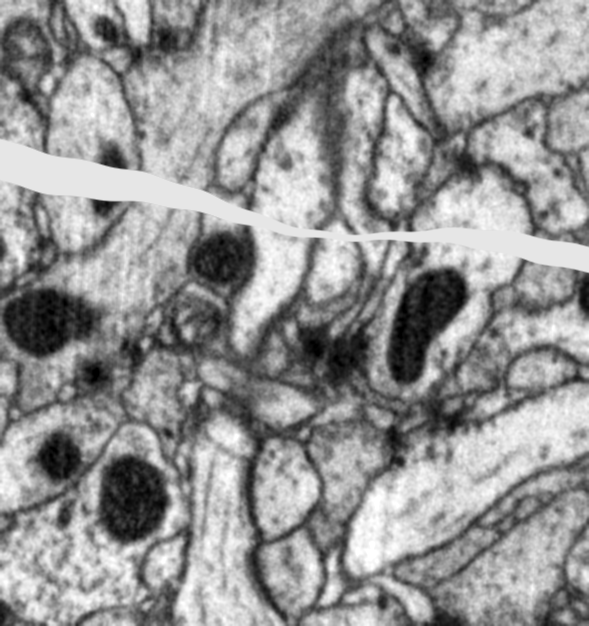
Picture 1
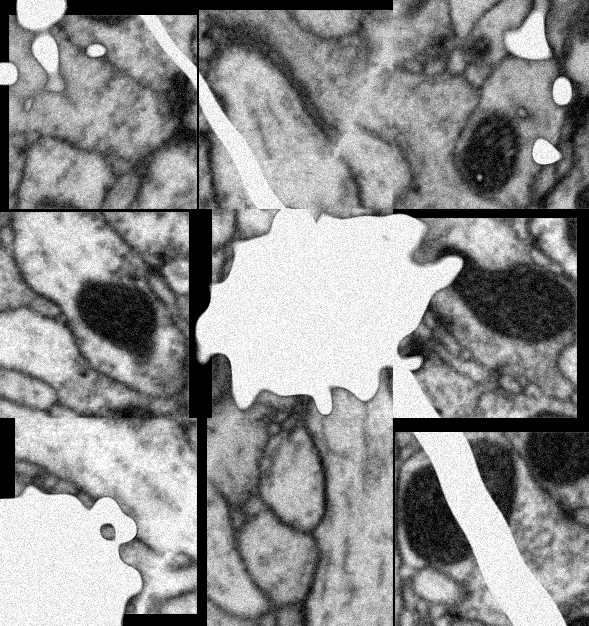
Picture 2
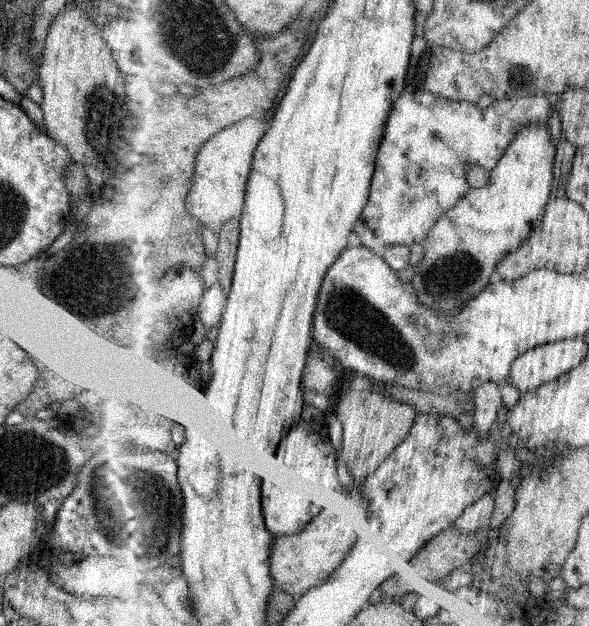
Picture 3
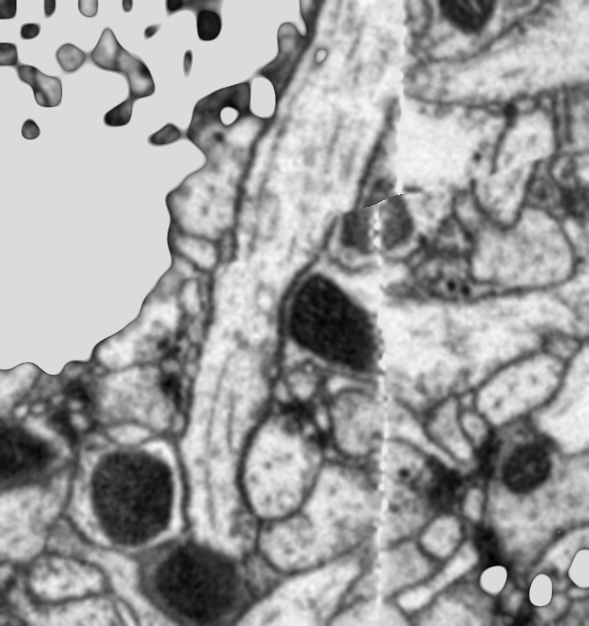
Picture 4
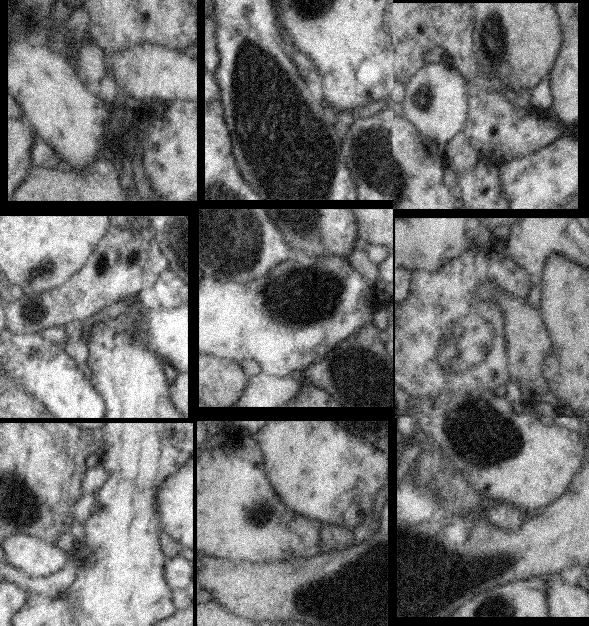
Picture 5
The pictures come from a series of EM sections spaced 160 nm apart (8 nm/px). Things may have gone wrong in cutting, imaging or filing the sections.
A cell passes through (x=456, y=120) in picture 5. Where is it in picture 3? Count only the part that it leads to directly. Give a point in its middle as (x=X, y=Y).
(x=135, y=53)

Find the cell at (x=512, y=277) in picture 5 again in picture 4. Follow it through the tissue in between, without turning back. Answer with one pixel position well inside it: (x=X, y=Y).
(x=149, y=324)

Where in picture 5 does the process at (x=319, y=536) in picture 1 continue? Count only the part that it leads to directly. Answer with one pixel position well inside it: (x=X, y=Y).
(x=221, y=383)

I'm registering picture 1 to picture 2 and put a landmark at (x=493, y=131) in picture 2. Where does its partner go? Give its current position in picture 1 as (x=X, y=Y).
(x=109, y=126)

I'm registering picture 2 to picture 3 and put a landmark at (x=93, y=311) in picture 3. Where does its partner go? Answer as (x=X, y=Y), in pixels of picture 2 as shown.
(x=514, y=331)

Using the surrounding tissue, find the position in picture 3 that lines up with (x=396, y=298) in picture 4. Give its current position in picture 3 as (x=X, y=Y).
(x=418, y=283)

